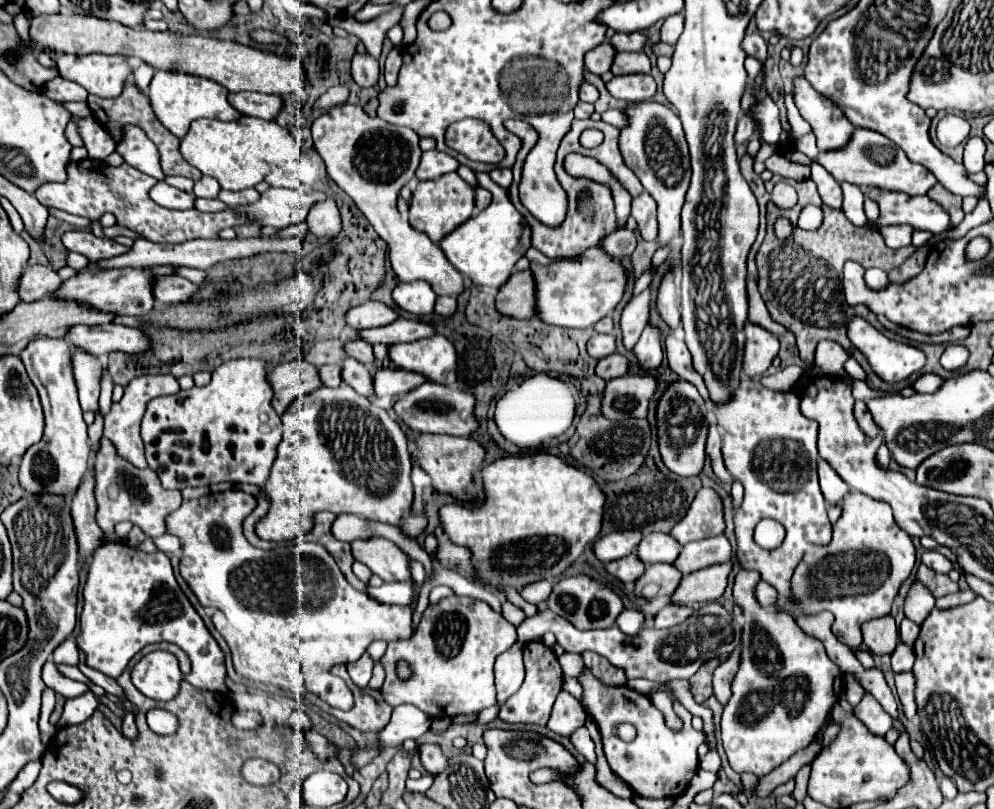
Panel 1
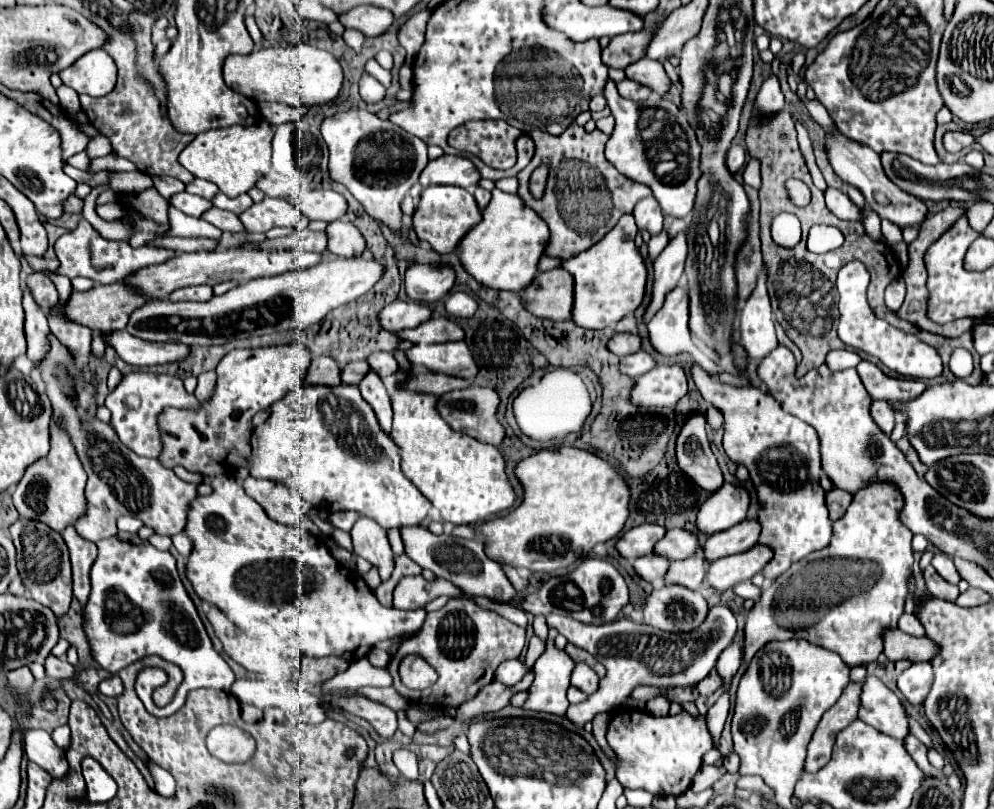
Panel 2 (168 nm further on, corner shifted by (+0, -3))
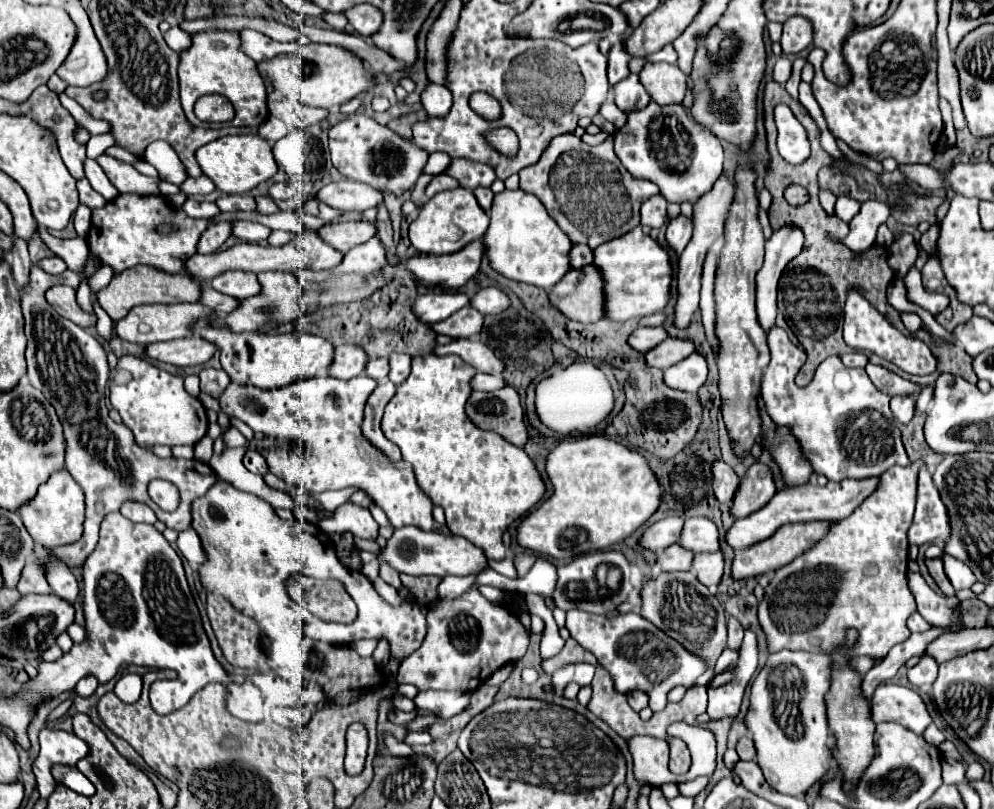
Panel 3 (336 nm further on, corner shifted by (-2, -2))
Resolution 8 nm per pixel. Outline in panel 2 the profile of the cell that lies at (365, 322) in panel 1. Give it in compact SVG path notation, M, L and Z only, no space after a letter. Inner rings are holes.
M395 300L391 304L387 304L381 312L379 312L379 324L383 326L383 330L405 330L405 328L413 328L419 326L423 320L427 320L431 316L431 308L423 306L419 302L411 302L411 300Z

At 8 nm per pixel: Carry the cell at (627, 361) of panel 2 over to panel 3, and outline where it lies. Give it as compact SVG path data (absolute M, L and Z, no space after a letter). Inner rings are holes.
M669 337L661 345L651 349L649 353L645 353L645 359L647 359L647 365L651 365L651 367L667 369L667 367L683 361L685 357L689 357L693 351L695 351L695 343L691 339Z

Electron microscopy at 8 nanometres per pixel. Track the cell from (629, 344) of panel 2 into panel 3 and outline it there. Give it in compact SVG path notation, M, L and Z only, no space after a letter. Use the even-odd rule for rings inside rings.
M639 327L631 333L629 337L629 345L635 347L637 351L649 351L655 345L659 345L661 341L665 341L669 335L663 327Z

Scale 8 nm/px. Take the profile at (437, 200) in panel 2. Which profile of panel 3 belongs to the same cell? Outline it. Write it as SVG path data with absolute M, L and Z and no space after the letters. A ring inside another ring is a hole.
M459 187L453 191L441 191L431 201L421 207L419 217L409 227L411 245L421 253L433 255L449 255L461 251L475 239L481 239L489 227L489 215L477 205L471 189Z

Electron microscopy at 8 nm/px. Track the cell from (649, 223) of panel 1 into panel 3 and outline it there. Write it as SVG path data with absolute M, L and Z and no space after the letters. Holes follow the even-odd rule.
M661 193L649 197L641 207L641 225L649 227L663 227L667 223L667 201L661 197Z

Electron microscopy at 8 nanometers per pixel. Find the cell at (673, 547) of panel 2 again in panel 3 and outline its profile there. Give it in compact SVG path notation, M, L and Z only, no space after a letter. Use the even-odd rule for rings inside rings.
M691 517L685 521L679 543L693 553L715 553L719 551L717 525L707 517Z

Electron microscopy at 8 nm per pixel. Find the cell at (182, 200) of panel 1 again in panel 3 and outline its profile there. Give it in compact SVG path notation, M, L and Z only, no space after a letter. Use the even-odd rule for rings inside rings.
M187 199L181 207L189 217L193 219L211 219L215 215L219 215L219 207L211 201L197 201L197 199Z

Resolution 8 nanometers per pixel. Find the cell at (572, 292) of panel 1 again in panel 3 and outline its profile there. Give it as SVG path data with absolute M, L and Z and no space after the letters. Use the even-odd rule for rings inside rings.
M641 227L629 231L625 237L599 245L597 249L593 249L593 253L595 253L593 263L601 269L605 279L605 295L607 295L605 311L609 319L613 321L641 319L667 307L673 283L671 255L653 237L645 235Z

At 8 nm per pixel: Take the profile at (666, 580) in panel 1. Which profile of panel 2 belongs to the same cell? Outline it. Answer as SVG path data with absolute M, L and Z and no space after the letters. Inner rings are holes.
M691 556L685 560L677 560L671 562L667 574L663 576L663 584L679 584L679 586L687 586L689 590L697 590L703 582L707 564L701 556Z

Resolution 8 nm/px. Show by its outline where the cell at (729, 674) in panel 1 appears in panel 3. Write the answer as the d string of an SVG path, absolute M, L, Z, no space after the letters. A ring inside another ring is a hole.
M913 461L907 467L891 467L885 471L877 493L867 497L847 519L835 523L815 547L775 573L765 589L763 601L759 603L759 623L767 633L769 653L781 649L831 653L843 643L845 631L853 627L859 631L859 641L851 655L871 655L881 661L893 645L909 639L911 631L905 623L917 607L907 587L907 529L911 527L915 511L917 473L921 465L923 461Z

